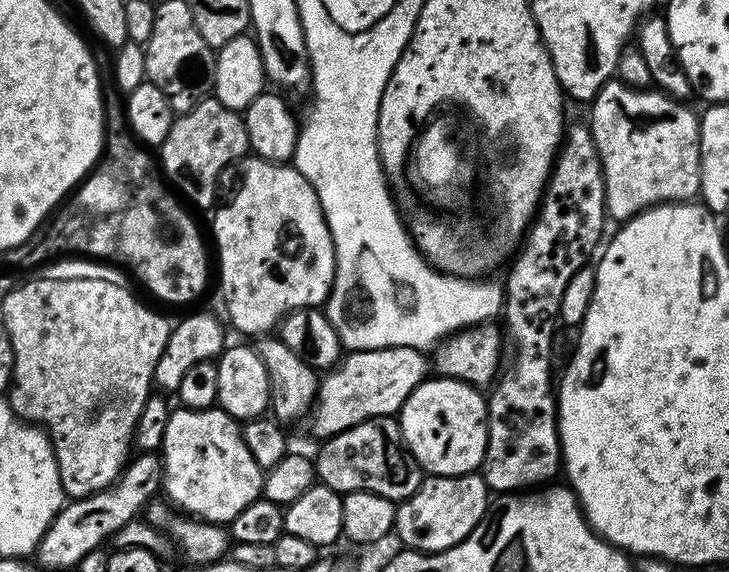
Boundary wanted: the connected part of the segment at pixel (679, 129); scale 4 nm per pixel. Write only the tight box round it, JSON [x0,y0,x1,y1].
[590,82,702,202]

